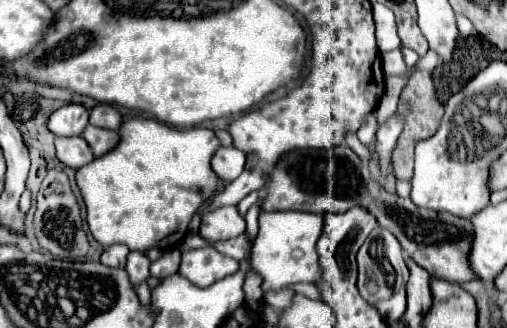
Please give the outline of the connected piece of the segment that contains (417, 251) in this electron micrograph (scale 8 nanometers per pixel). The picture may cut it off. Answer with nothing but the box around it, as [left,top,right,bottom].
[264,145,476,283]

